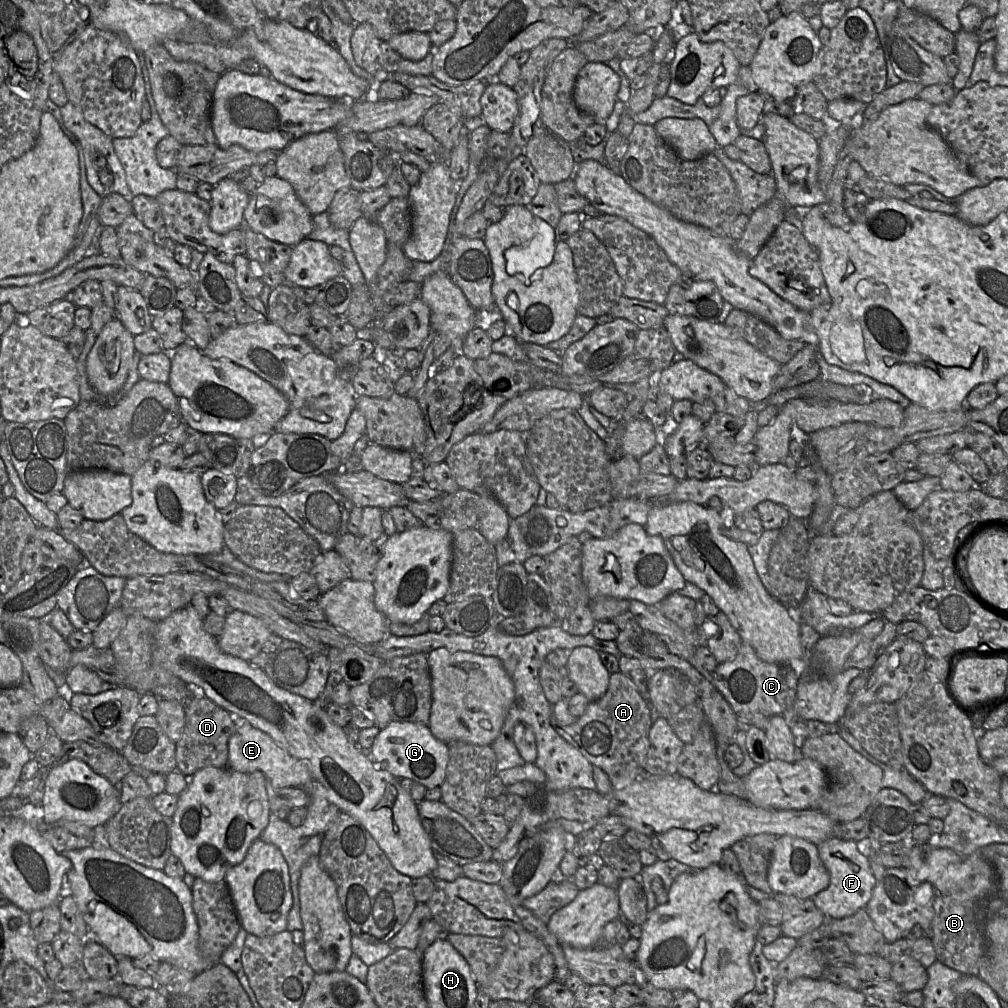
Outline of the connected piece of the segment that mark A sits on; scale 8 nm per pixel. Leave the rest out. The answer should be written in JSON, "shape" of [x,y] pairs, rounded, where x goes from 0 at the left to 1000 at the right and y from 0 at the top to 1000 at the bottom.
{"shape":[[[613,667],[605,670],[601,688],[585,696],[579,708],[568,718],[555,720],[549,708],[546,715],[560,734],[573,743],[588,760],[603,768],[608,783],[618,783],[640,767],[644,725],[653,711],[626,675]]]}

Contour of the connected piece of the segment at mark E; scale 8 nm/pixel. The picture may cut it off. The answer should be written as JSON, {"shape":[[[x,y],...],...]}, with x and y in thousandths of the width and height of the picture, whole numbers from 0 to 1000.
{"shape":[[[239,714],[226,735],[226,761],[241,767],[258,765],[271,782],[300,781],[311,774],[302,757],[276,740],[265,727]]]}

